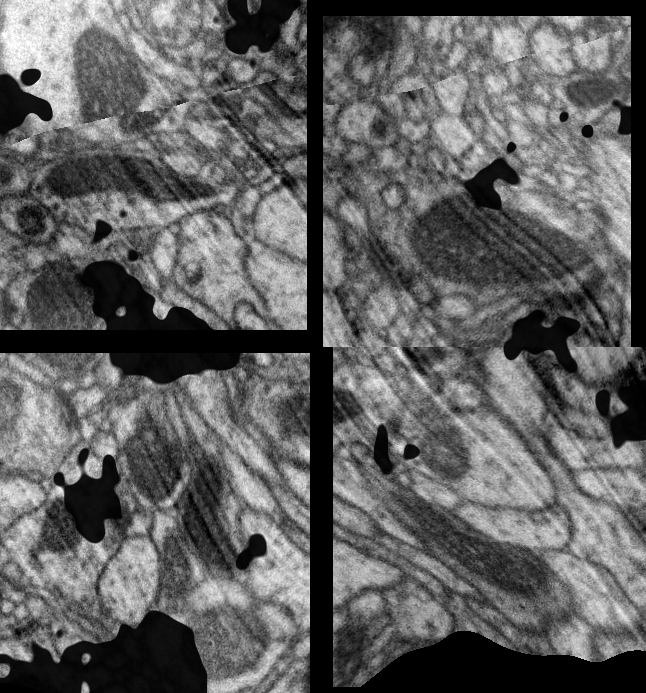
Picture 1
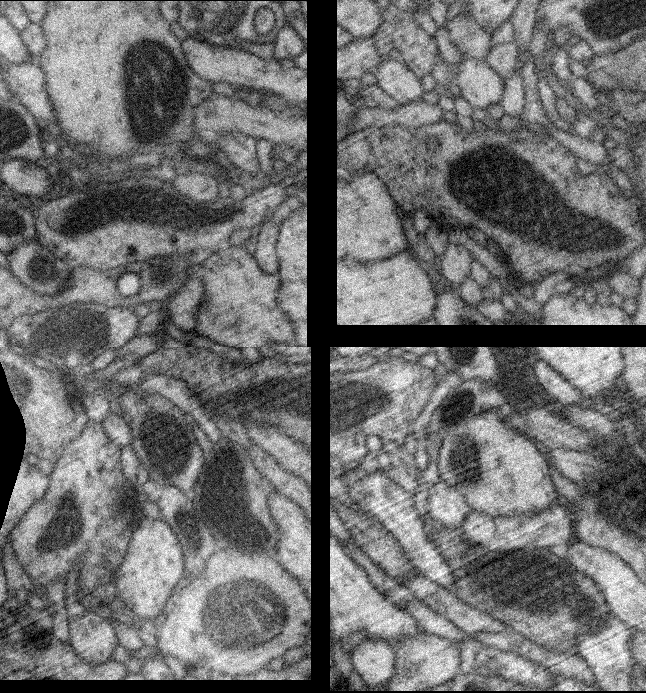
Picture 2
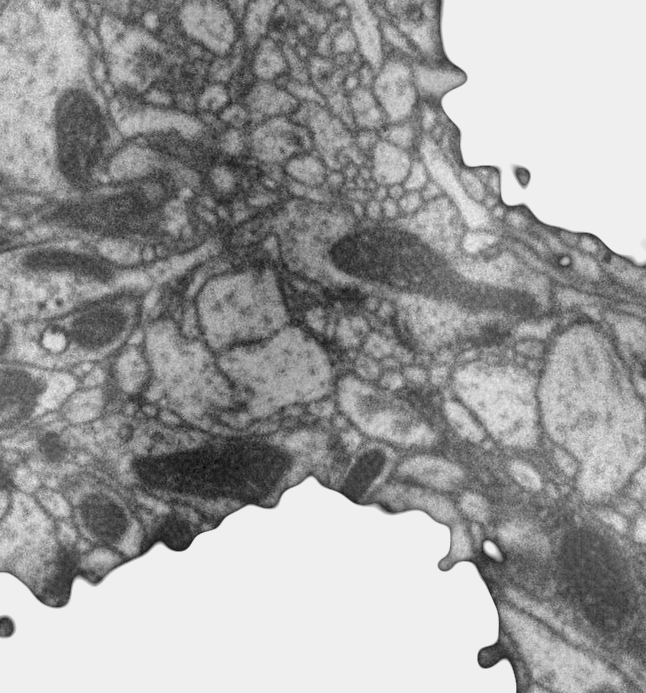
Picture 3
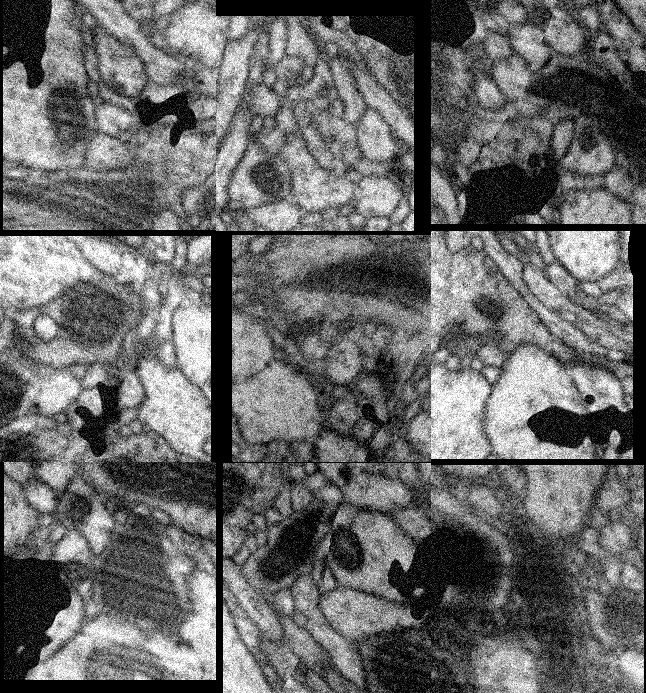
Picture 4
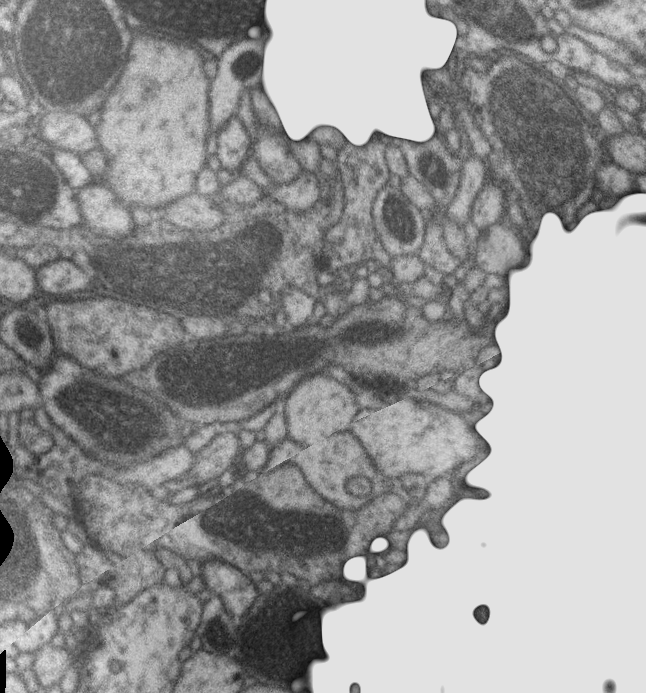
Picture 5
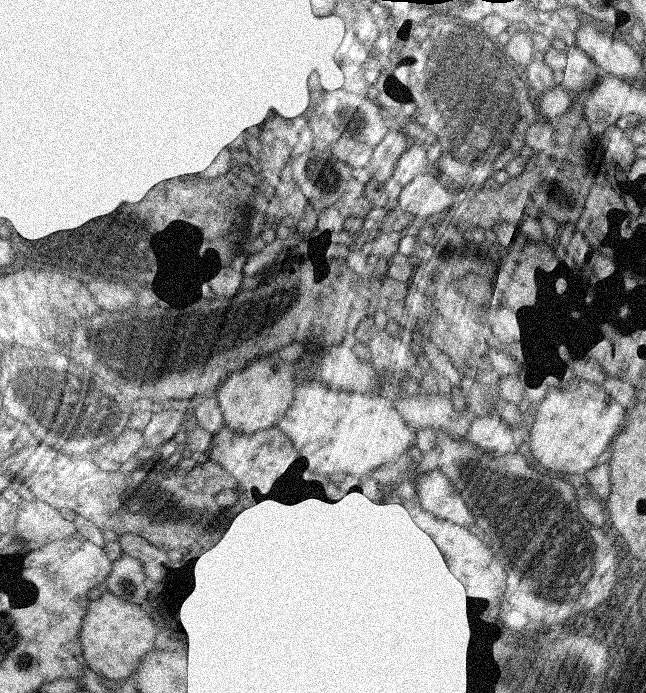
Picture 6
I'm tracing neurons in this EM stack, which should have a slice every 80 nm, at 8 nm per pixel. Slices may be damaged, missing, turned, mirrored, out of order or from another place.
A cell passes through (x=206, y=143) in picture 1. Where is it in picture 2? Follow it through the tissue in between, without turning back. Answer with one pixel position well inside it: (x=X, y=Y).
(x=241, y=149)

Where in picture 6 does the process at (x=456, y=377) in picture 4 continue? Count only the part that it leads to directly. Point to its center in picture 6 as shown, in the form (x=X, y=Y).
(x=573, y=433)

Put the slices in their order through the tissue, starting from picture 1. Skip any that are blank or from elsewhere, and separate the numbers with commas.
1, 2, 3, 4, 5, 6

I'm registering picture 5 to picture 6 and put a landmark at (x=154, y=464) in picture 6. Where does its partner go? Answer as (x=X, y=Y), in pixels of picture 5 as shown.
(x=212, y=491)

